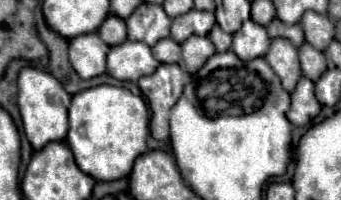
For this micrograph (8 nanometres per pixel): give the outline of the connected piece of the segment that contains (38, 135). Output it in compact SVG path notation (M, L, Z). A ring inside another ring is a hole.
M23 67L19 73L19 111L25 127L25 135L33 149L43 149L43 145L51 141L63 141L69 129L67 123L67 109L71 103L71 95L63 89L63 85L45 71L39 71L35 67Z

